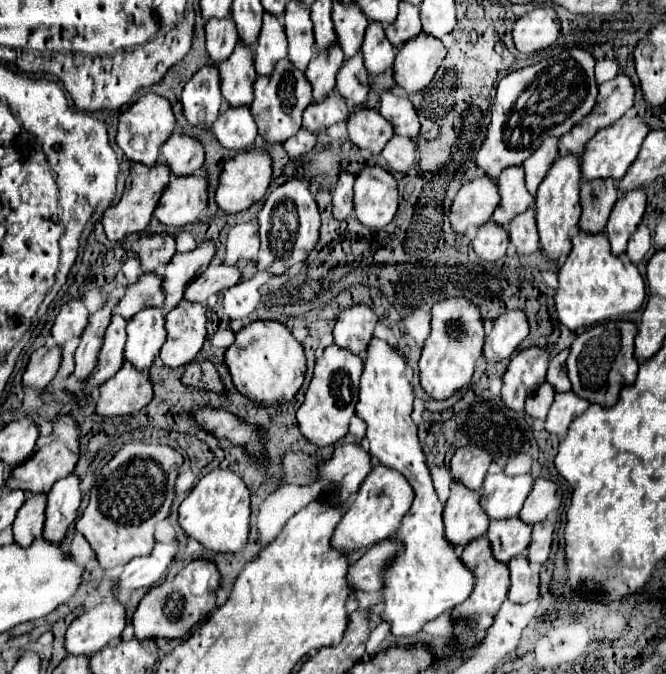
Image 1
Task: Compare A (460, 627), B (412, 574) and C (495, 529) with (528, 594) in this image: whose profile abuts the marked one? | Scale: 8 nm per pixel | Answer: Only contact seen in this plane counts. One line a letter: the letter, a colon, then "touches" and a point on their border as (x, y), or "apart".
A: touches (509, 581)
B: apart
C: touches (514, 556)

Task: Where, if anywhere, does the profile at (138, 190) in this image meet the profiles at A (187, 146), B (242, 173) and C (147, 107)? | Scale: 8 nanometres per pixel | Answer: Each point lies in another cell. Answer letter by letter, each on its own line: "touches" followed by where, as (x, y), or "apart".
A: touches (166, 165)
B: apart
C: touches (146, 166)

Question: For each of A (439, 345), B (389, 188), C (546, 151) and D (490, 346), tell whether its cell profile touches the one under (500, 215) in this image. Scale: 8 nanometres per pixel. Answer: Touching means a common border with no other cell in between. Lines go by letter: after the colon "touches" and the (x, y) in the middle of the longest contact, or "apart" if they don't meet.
A: apart
B: apart
C: touches (523, 183)
D: apart

